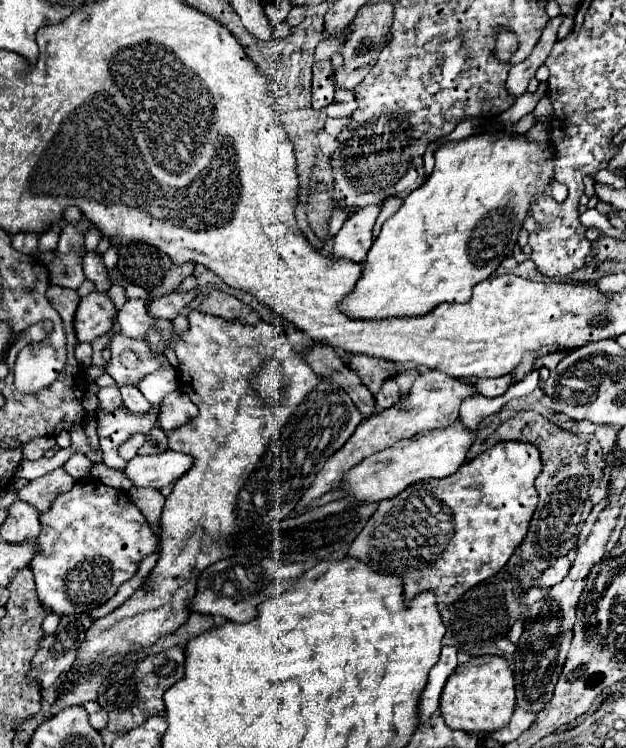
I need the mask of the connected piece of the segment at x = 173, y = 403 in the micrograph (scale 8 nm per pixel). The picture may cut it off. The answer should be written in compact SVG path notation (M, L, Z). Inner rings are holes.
M176 390L176 392L168 394L162 400L162 410L160 410L160 416L158 416L158 426L164 432L172 432L172 430L184 426L188 420L192 420L196 416L198 416L198 408L192 404L192 400L184 392Z

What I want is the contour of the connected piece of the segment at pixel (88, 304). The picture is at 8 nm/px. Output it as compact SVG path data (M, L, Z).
M90 292L80 300L76 312L76 336L78 342L92 342L102 334L110 334L114 328L116 308L106 292Z

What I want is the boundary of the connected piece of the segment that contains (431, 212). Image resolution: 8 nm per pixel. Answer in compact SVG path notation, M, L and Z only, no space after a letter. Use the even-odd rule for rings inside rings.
M508 130L476 134L458 142L446 142L434 154L436 166L428 180L404 198L400 210L388 218L368 250L364 272L356 288L342 300L342 312L350 318L400 318L430 312L440 302L466 302L472 286L486 280L512 254L522 222L538 194L548 192L554 182L556 152L546 142L530 140L528 134Z

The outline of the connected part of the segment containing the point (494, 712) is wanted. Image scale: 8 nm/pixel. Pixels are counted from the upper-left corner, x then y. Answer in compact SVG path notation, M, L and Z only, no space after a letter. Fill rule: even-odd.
M484 656L460 666L444 684L440 696L440 712L452 730L494 732L510 722L514 712L514 674L502 656Z

